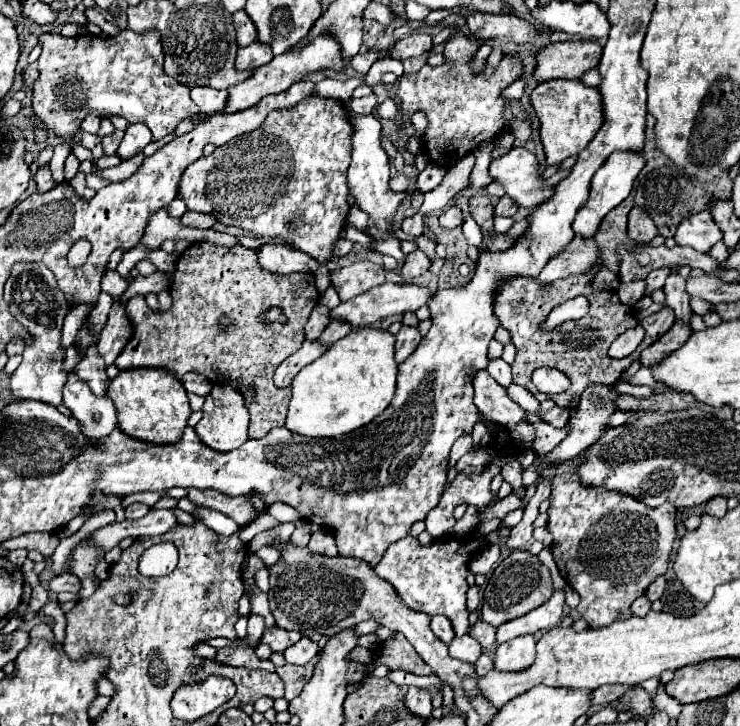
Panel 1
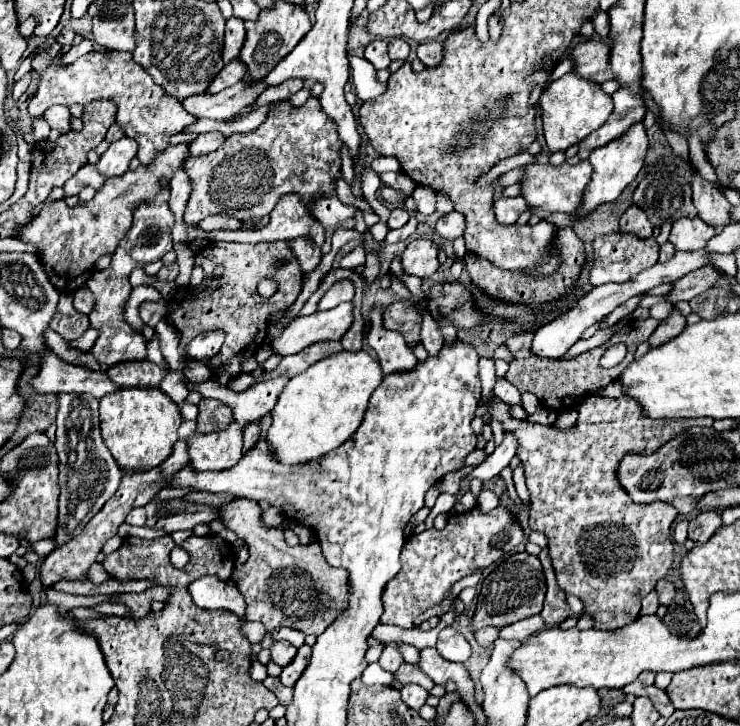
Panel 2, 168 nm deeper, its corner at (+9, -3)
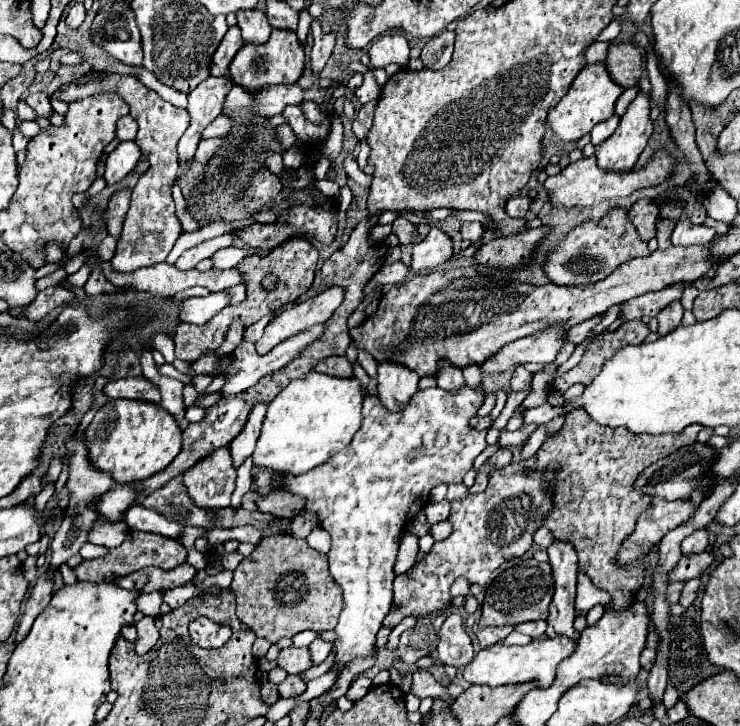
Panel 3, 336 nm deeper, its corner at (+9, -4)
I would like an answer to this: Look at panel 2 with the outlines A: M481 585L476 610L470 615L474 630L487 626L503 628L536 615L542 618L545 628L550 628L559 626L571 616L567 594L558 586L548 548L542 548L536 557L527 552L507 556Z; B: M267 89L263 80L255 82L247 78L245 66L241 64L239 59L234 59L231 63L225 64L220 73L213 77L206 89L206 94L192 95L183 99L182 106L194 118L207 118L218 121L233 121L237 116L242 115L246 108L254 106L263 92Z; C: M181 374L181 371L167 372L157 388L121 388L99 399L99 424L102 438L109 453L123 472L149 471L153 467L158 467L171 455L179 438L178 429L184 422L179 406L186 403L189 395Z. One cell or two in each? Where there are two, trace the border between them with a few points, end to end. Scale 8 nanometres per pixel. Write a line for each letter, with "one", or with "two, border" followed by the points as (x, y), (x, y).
A: two, border (537, 556), (542, 567), (546, 585), (542, 608), (539, 614)
B: two, border (246, 78), (237, 80), (218, 92), (206, 94)
C: two, border (156, 388), (159, 388), (178, 406)

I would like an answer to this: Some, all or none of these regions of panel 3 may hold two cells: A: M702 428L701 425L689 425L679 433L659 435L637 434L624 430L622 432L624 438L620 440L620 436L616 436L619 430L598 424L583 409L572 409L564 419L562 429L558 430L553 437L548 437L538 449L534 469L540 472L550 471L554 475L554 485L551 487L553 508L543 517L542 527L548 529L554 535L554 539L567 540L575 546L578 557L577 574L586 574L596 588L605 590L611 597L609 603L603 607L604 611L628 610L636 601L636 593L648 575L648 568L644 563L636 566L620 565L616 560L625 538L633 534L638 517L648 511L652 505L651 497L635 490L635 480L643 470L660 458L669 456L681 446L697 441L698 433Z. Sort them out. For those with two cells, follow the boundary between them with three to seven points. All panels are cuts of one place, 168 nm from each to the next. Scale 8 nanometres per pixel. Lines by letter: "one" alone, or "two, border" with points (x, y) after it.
A: one

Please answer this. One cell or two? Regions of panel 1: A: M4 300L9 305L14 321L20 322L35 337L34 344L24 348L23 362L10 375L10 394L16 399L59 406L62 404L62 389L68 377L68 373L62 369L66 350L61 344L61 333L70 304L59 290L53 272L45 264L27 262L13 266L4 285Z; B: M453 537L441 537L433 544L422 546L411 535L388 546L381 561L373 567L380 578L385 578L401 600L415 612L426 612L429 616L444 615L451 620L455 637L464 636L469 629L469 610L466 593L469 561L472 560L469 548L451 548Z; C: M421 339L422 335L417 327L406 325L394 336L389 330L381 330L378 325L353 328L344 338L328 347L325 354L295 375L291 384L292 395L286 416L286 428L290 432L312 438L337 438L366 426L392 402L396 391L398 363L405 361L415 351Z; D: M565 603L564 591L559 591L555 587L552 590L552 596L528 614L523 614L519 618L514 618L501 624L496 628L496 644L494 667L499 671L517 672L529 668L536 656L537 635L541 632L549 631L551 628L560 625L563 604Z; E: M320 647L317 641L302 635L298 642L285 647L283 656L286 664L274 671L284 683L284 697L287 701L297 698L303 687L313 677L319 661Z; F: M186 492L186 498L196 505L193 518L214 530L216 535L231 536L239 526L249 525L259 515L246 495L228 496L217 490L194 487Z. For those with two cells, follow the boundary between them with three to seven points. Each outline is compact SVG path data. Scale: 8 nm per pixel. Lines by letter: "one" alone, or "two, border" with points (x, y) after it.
A: one
B: one
C: two, border (395, 335), (394, 357), (397, 363)
D: two, border (536, 636), (525, 633), (498, 645)
E: two, border (318, 654), (302, 664), (286, 663)
F: two, border (196, 506), (199, 505), (218, 510), (231, 517), (239, 525)

